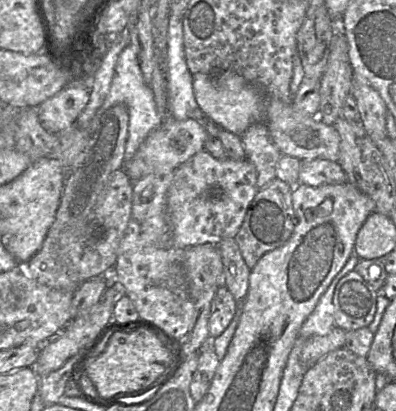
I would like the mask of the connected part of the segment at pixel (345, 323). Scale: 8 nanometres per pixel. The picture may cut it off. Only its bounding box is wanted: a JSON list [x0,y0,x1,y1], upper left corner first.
[334,270,378,331]

